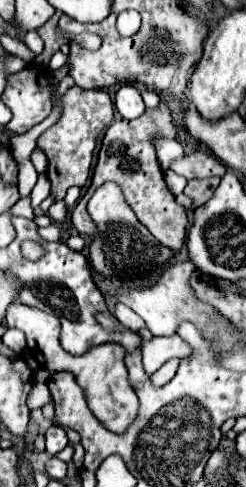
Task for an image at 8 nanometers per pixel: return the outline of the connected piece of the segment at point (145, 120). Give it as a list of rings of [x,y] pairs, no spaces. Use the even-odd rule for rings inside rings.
[[[160,103],[156,109],[148,109],[148,113],[140,115],[138,119],[132,119],[132,121],[120,119],[108,127],[104,141],[102,141],[102,149],[98,153],[98,163],[94,169],[92,185],[88,187],[86,195],[78,201],[78,205],[72,209],[72,223],[80,233],[86,233],[86,235],[96,233],[94,223],[92,223],[90,215],[86,213],[86,203],[102,183],[114,181],[120,185],[126,201],[138,215],[140,223],[162,245],[166,245],[174,251],[180,251],[180,247],[186,241],[186,233],[188,233],[188,215],[186,215],[186,209],[176,203],[176,197],[170,193],[170,189],[164,181],[164,173],[156,159],[154,145],[152,145],[152,135],[158,135],[158,133],[164,133],[164,137],[176,137],[176,127],[172,123],[170,109],[164,103]]]

